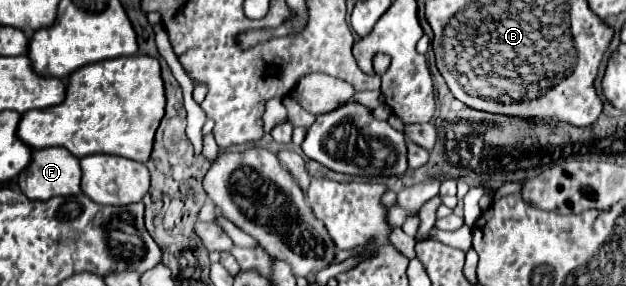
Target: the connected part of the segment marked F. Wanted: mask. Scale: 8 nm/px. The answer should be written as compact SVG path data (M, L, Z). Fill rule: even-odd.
M63 147L35 149L31 167L19 175L17 185L29 199L51 199L55 195L81 193L79 159Z

